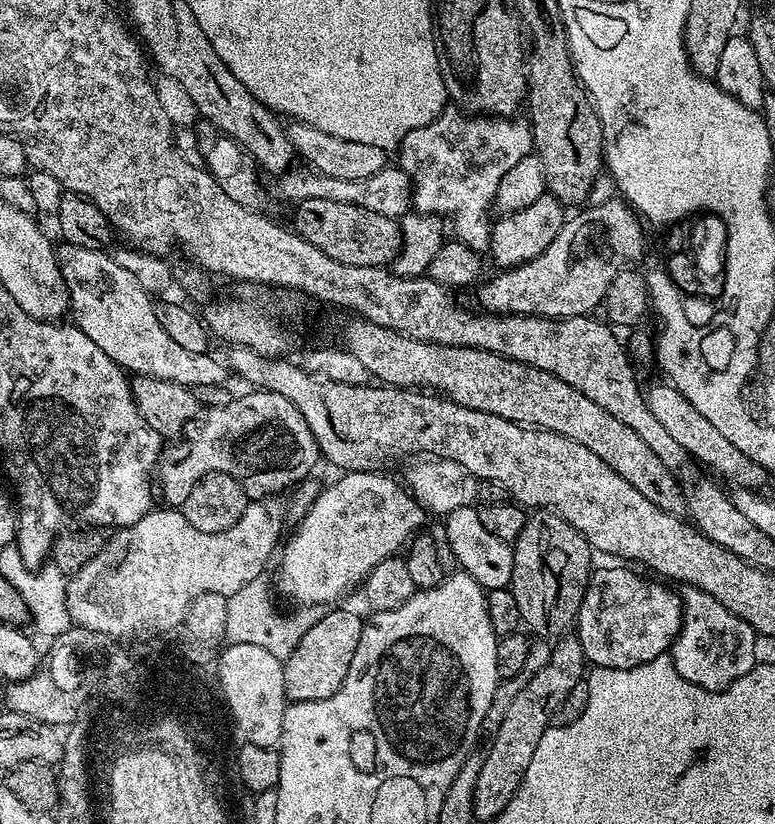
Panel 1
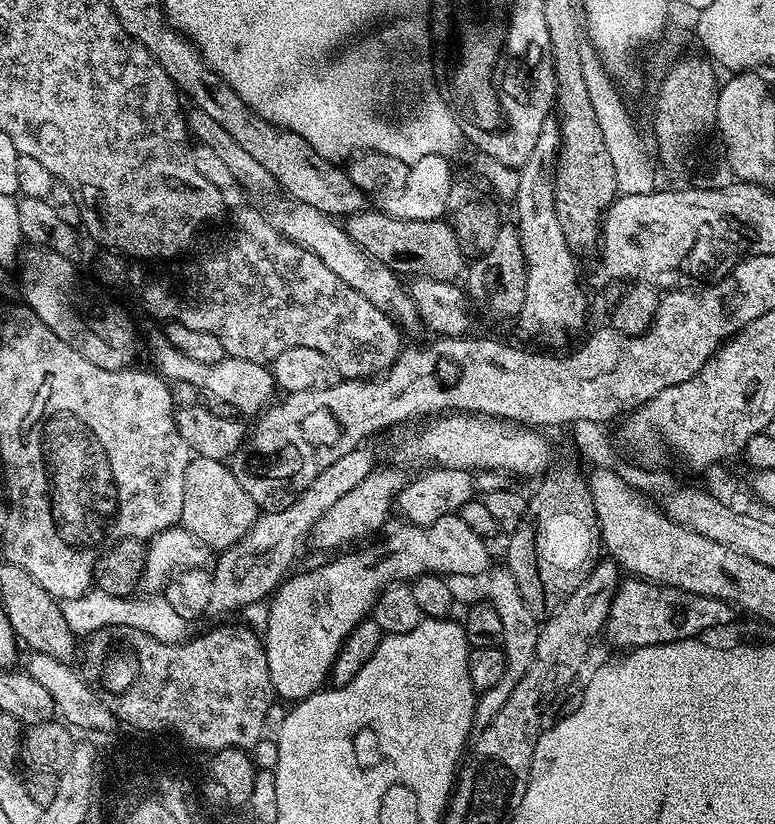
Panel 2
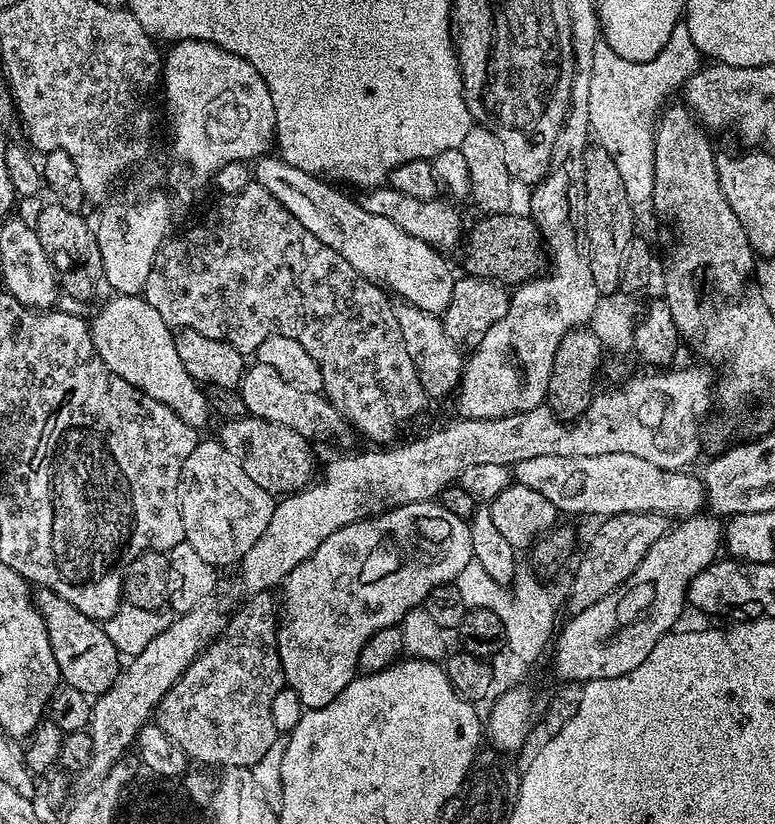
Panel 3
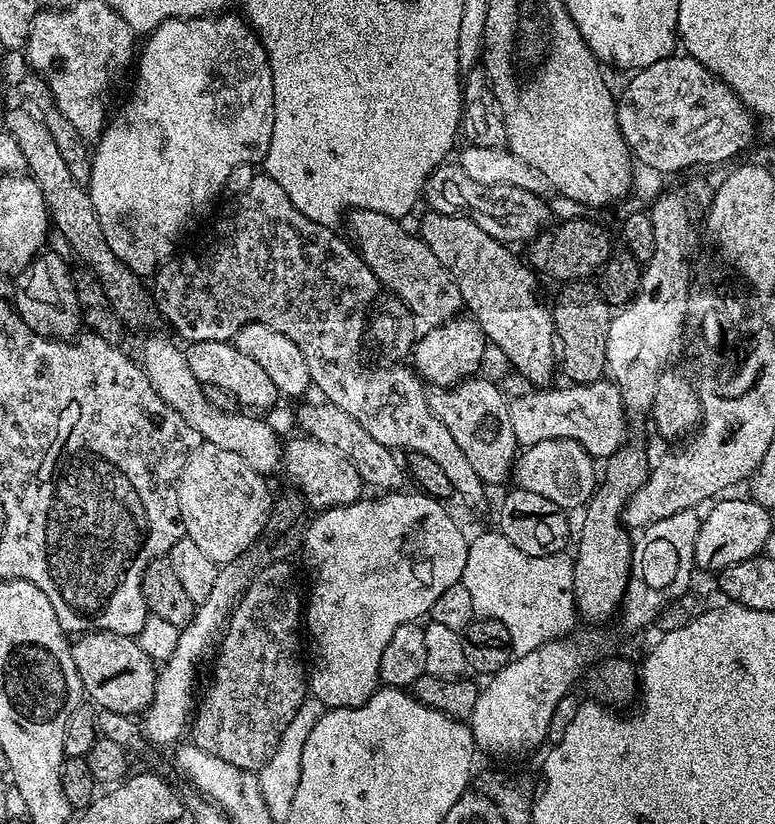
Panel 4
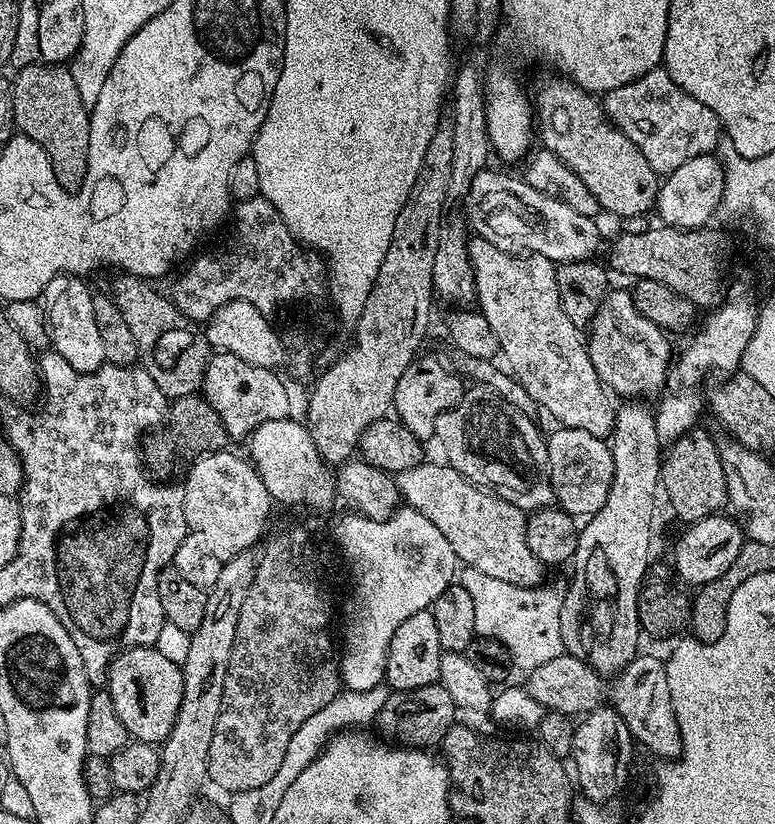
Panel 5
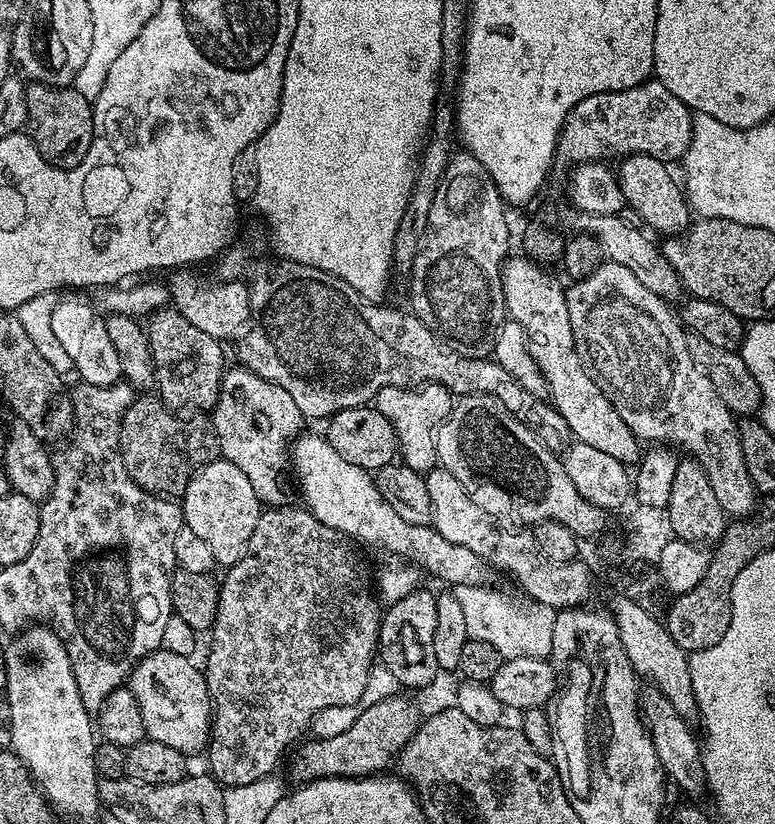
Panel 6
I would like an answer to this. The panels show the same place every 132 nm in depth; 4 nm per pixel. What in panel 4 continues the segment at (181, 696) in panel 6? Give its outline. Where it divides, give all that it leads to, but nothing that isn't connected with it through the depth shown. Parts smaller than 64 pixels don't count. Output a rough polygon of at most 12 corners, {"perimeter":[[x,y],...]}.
{"perimeter":[[85,632],[71,641],[97,709],[150,706],[157,665],[139,639]]}

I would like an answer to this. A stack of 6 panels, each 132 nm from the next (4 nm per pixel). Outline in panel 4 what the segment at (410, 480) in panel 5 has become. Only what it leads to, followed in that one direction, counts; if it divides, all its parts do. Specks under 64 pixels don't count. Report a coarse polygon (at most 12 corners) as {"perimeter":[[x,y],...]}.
{"perimeter":[[327,402],[297,410],[299,431],[338,450],[369,489],[403,489],[397,453]]}

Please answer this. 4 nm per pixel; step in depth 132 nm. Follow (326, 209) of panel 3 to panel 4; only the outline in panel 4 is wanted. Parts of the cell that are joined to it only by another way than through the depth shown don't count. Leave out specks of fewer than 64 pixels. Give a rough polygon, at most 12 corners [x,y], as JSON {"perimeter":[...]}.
{"perimeter":[[355,209],[362,259],[419,323],[461,313],[461,291],[397,219]]}

